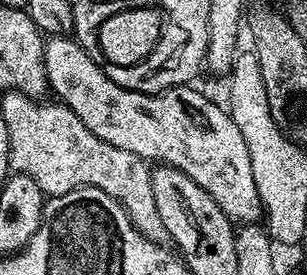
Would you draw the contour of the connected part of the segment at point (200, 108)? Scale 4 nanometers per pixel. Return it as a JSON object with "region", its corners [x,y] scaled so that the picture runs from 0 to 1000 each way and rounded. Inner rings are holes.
{"region":[[[166,135],[143,153],[140,218],[153,313],[176,356],[208,375],[329,513],[381,527],[463,578],[570,607],[629,644],[756,804],[844,811],[863,771],[837,669],[824,651],[808,531],[782,469],[743,407],[710,389],[674,345],[632,331],[632,313],[554,316],[502,345],[423,331],[381,309],[231,135]]]}

